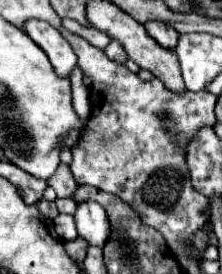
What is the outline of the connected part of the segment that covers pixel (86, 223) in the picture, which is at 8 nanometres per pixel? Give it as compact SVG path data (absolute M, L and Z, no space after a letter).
M79 202L73 214L77 234L91 246L103 246L109 238L109 220L105 210L97 202Z

